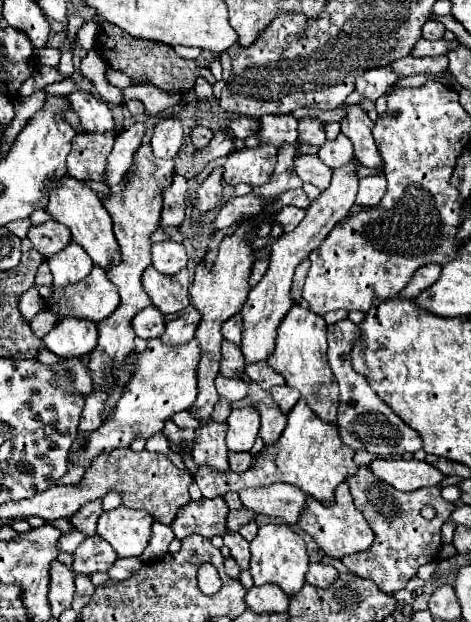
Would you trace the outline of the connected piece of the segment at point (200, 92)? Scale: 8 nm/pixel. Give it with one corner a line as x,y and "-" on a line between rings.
199,77
199,79
197,79
194,91
197,101
209,101
209,99
213,97
213,89
211,89
211,85
209,85
203,77

